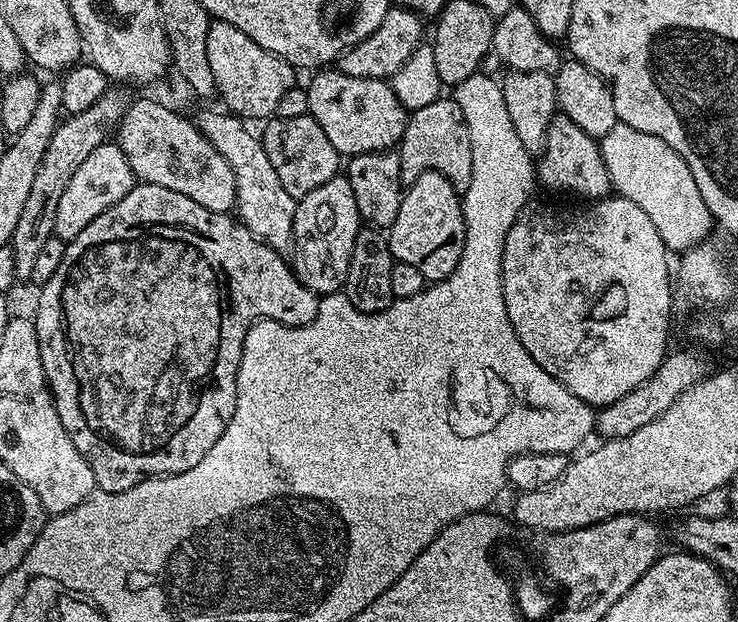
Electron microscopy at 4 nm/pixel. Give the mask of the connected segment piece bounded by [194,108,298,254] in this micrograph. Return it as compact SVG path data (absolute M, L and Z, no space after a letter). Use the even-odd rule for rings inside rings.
M208 108L205 112L200 112L197 116L194 116L194 123L202 135L212 143L214 150L218 150L218 154L222 154L222 158L226 158L226 162L230 162L230 170L234 170L234 182L236 183L235 211L238 213L238 219L241 224L247 226L250 234L254 234L266 246L270 246L278 253L287 253L291 249L292 239L294 238L294 214L298 201L290 194L286 194L286 190L282 190L282 181L278 179L274 166L270 166L270 158L266 158L263 139L257 133L255 136L248 129L251 127L241 117L229 114L224 110L219 111L215 112L214 109Z

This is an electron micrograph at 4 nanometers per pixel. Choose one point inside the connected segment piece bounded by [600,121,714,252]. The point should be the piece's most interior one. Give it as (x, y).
(642, 168)

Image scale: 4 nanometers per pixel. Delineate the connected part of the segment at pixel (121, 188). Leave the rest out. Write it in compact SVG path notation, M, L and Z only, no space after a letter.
M106 142L98 146L98 150L87 156L82 166L78 166L74 178L70 178L70 186L66 186L62 198L58 198L55 235L65 242L78 238L78 234L82 234L82 230L86 230L86 226L90 226L90 222L98 218L98 214L110 210L114 202L122 202L122 198L126 198L126 194L130 194L137 183L136 176L130 170L130 162L126 162L126 154L122 154L119 143Z

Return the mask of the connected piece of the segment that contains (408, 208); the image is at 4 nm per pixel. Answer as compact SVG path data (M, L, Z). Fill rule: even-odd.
M422 174L413 184L403 189L398 206L398 218L394 218L392 227L387 229L386 235L393 261L410 262L410 266L422 270L425 281L445 280L458 266L458 258L462 258L462 248L466 242L466 222L461 193L456 192L454 186L442 174Z

